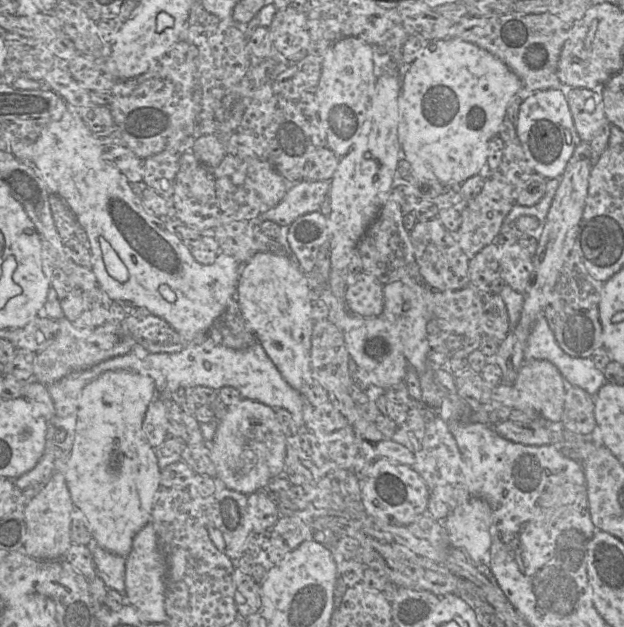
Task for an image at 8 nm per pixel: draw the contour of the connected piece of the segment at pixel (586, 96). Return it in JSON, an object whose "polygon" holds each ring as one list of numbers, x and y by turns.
{"polygon":[[565,88,580,141,590,143,607,120,600,90]]}

